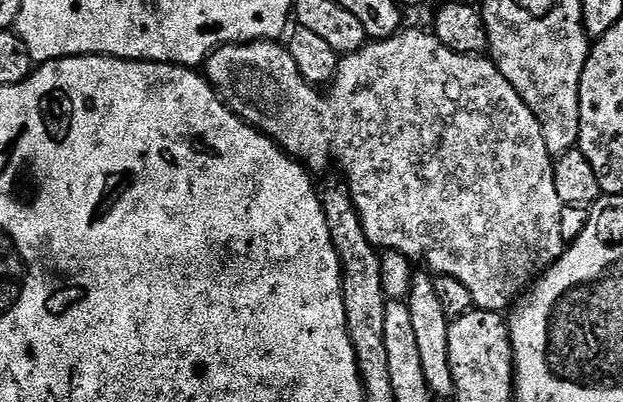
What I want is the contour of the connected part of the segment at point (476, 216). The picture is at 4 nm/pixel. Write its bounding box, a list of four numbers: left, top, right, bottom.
[204,30,568,313]

